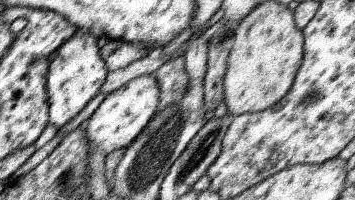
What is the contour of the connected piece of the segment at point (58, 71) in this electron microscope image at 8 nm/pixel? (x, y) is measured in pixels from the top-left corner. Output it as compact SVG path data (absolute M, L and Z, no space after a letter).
M85 29L77 31L55 50L47 73L46 88L49 102L49 121L47 127L35 141L41 149L68 121L71 121L93 99L101 89L107 74L105 62L99 53L97 38Z

